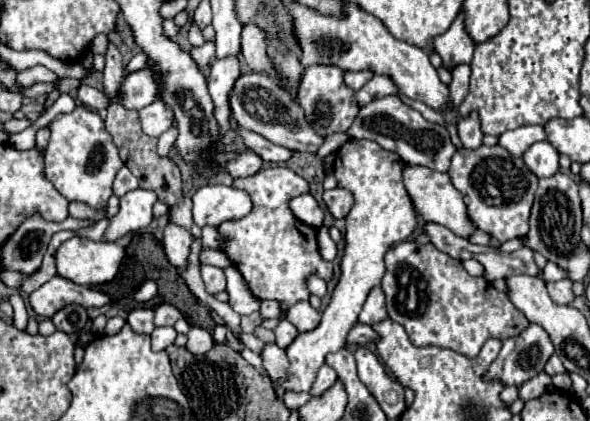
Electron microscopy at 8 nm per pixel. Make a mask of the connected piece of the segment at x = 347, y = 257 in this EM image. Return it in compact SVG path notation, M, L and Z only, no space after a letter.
M349 139L337 149L333 175L337 185L349 189L355 197L355 205L347 215L347 233L345 233L345 249L341 259L341 275L333 289L331 301L323 311L321 323L313 331L299 333L289 347L285 347L285 355L289 361L289 369L283 379L273 381L275 387L291 389L295 393L309 391L319 367L325 363L325 355L339 351L345 347L347 333L357 323L361 307L373 287L377 287L385 275L383 255L393 243L405 241L411 237L417 221L413 203L405 191L401 169L405 163L399 155L385 151L377 143L369 139Z

